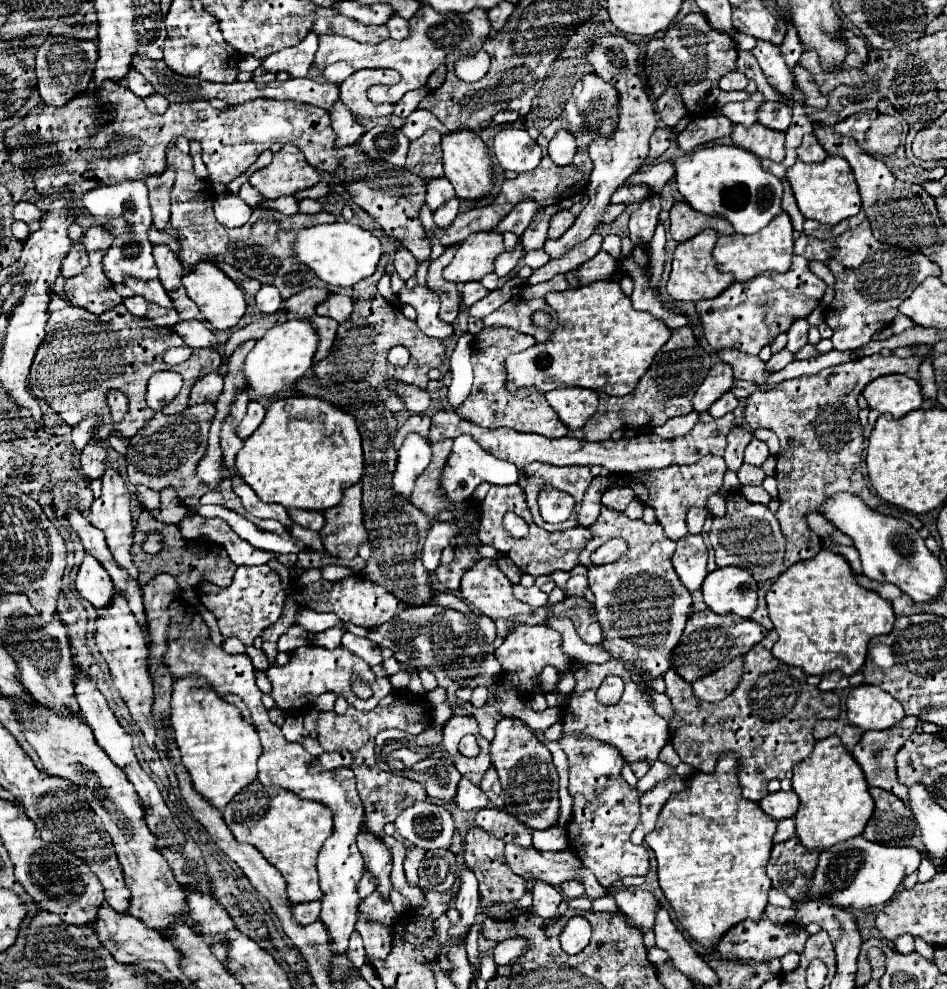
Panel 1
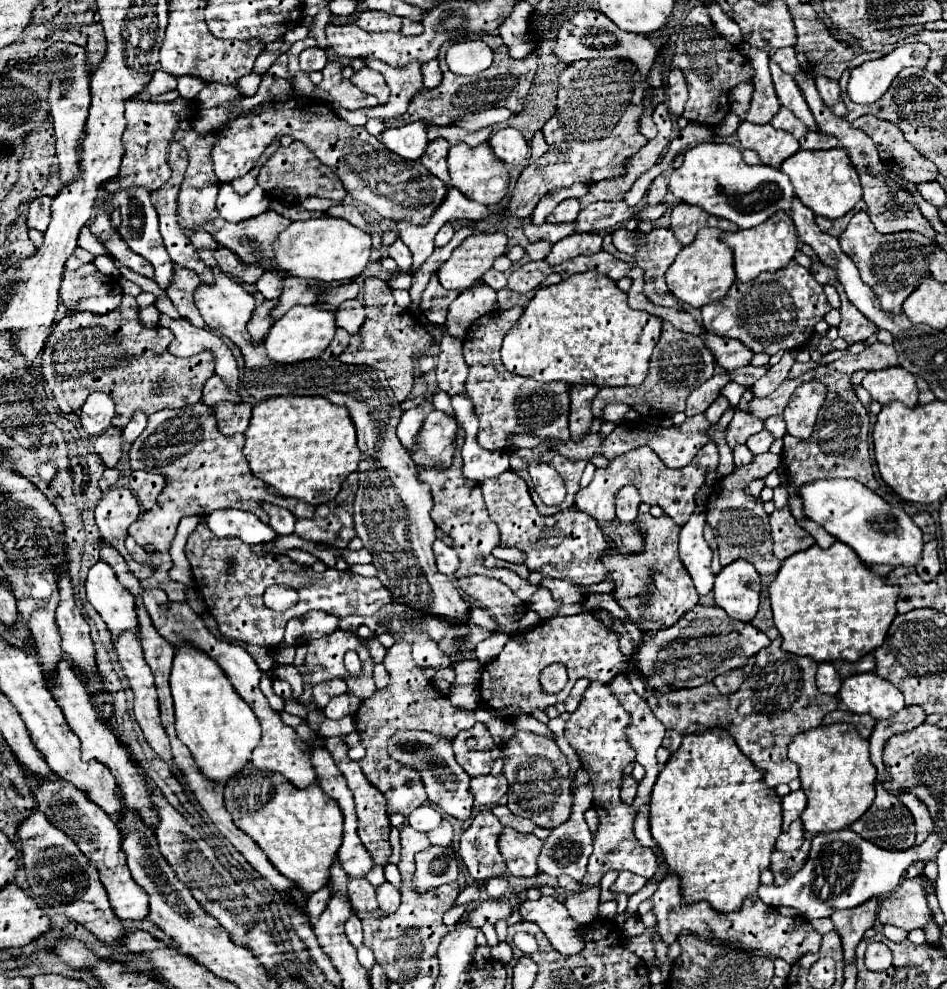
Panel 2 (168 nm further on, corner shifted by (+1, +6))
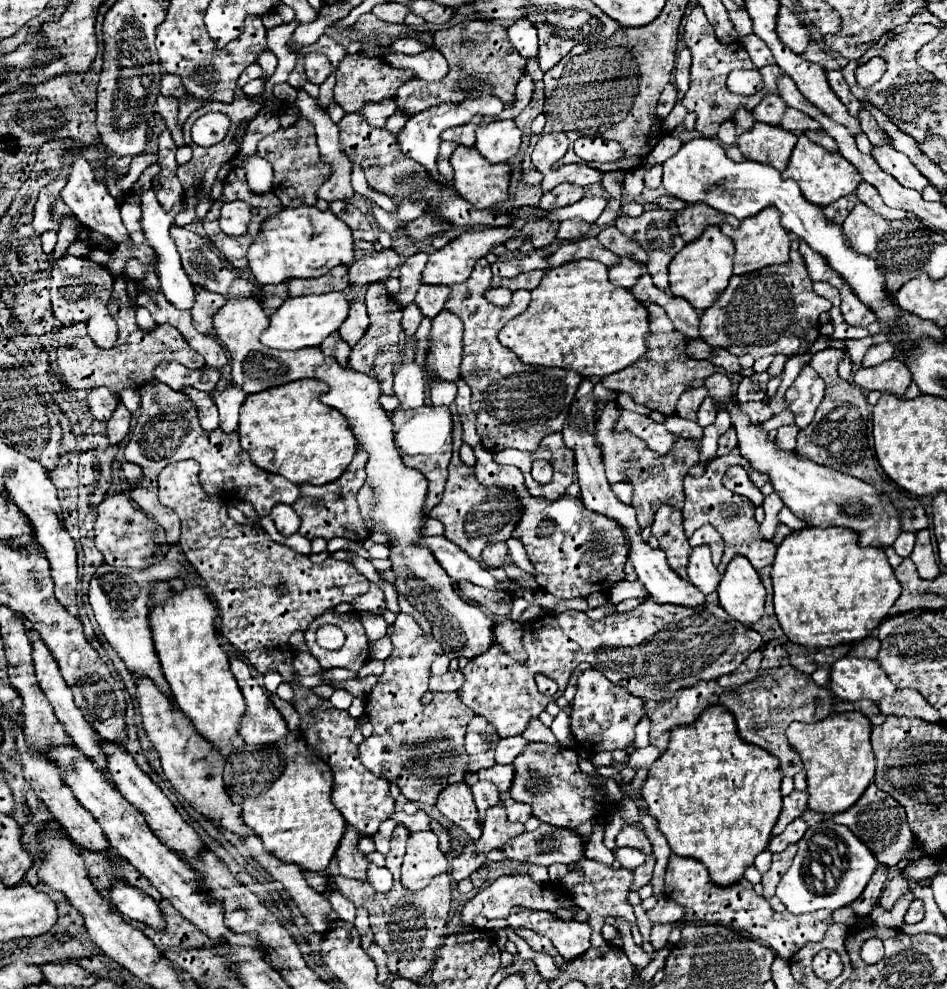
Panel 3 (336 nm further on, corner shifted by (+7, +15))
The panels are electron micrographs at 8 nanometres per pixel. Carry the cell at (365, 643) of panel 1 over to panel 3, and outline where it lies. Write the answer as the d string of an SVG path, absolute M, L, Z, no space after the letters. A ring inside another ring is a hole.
M383 636L383 638L375 640L375 642L371 642L369 644L369 650L371 650L373 658L385 660L391 654L391 640L389 640L389 636Z

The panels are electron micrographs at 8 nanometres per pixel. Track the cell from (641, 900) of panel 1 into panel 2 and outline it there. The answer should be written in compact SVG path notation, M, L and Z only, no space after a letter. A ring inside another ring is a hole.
M669 873L669 875L665 875L665 879L659 883L659 889L651 897L653 913L657 917L659 937L667 945L677 941L677 937L683 931L691 931L691 933L695 933L699 937L705 937L705 939L739 941L739 943L747 945L749 949L759 949L759 951L769 953L773 957L785 959L789 965L793 965L805 953L815 953L821 947L821 937L823 935L817 933L807 919L803 919L803 917L783 917L773 907L767 907L757 897L757 893L747 897L743 901L743 907L735 913L715 913L711 909L711 905L707 905L707 901L699 901L699 903L693 903L693 905L685 903L683 895L677 893L677 889L681 891L679 877L675 877L675 873Z

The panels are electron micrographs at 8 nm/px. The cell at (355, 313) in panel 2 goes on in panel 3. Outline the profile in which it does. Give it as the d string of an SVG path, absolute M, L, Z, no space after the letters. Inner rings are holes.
M351 302L349 306L349 316L347 320L341 324L339 334L345 342L349 342L349 346L355 346L357 340L365 334L369 326L369 318L367 318L367 308L363 302Z

